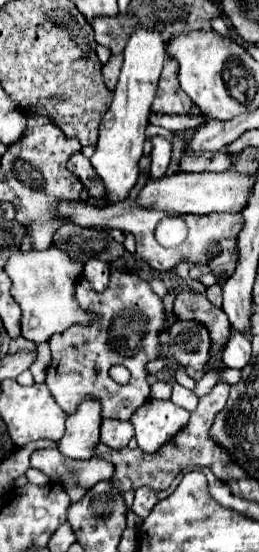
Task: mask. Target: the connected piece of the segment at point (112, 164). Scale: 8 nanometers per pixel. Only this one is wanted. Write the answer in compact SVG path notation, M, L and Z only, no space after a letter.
M138 25L128 37L124 49L124 63L120 71L118 85L114 89L114 99L100 123L100 137L96 143L96 151L92 155L92 165L96 173L102 177L106 185L106 195L114 201L122 201L128 197L130 189L138 179L138 161L142 157L144 131L148 125L148 117L152 113L152 101L158 89L158 77L164 65L164 39L156 27Z

